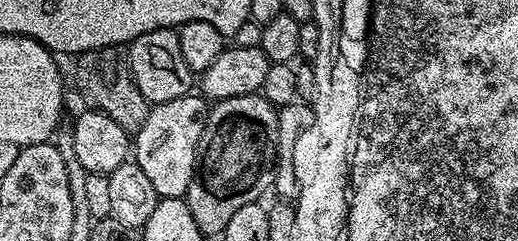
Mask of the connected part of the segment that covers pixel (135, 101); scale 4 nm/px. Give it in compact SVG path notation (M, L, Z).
M105 45L102 49L89 49L76 58L77 66L73 69L73 81L77 84L77 93L81 96L81 101L86 110L96 111L115 119L119 127L130 131L140 129L141 124L147 119L151 108L149 101L143 99L139 87L135 87L135 79L129 70L129 54L124 48L115 45Z

